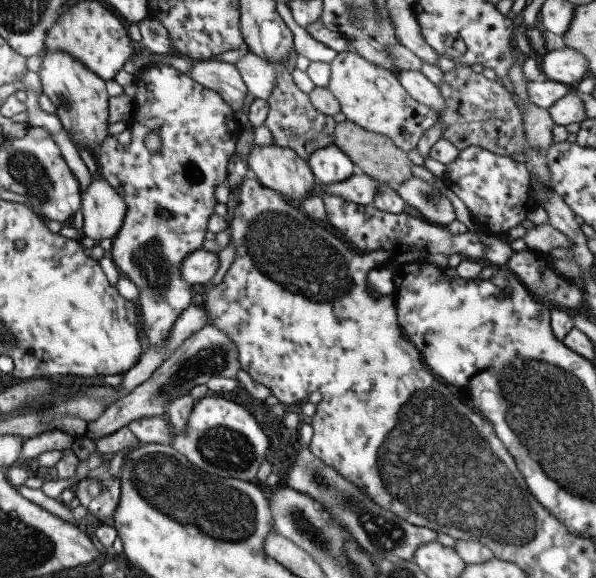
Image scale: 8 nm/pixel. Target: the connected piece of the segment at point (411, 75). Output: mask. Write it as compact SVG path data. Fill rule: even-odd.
M420 71L398 72L397 78L410 97L417 102L424 104L436 113L440 113L444 109L444 98L438 90L438 85L430 82Z

